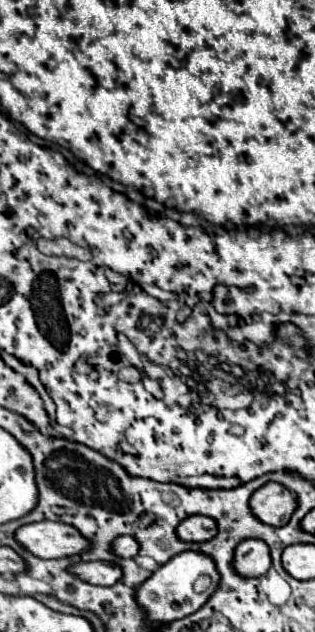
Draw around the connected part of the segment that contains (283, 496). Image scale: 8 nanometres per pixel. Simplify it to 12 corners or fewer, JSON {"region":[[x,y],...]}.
{"region":[[269,482],[249,506],[261,522],[285,526],[297,498],[283,484]]}

